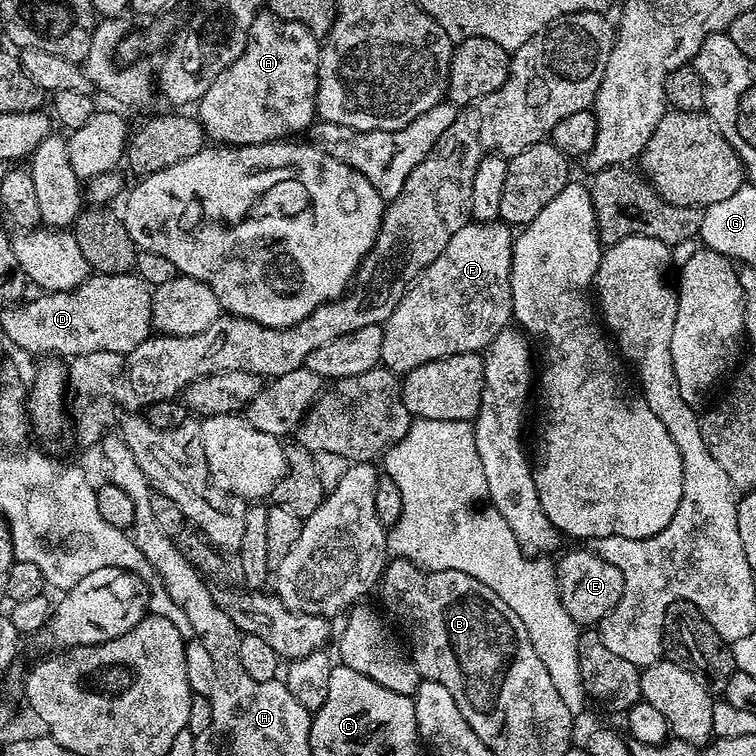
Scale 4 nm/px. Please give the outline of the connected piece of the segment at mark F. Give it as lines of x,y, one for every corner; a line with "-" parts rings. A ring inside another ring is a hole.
469,222
446,242
446,250
420,271
420,275
404,289
402,302
394,306
394,314
382,327
382,358
380,364
391,372
403,374
431,360
450,354
480,352
512,320
512,245
514,232
503,222
477,224

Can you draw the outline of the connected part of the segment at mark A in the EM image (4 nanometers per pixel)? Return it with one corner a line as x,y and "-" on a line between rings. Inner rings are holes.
261,10
249,28
245,52
228,69
224,69
210,82
210,90
202,94
198,105
198,119
209,141
220,146
242,144
270,144
292,138
295,132
307,133
316,114
318,90
318,62
321,41
306,26
283,20
270,10

